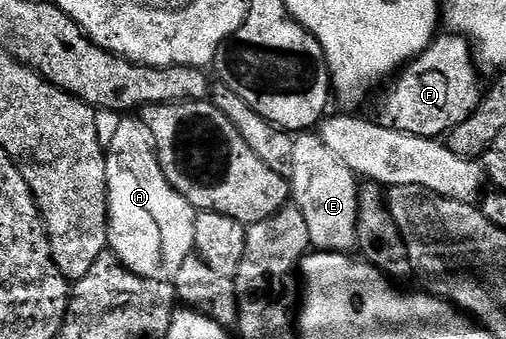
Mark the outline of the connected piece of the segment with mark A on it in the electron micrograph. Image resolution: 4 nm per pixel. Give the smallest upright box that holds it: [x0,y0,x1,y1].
[106,117,197,282]

